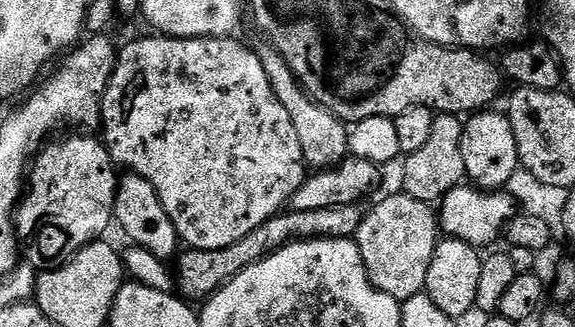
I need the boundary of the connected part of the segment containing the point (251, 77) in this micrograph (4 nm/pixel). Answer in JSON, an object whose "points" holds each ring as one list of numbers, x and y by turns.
{"points":[[151,34,151,39,134,39,126,48,117,52,114,60,114,72,110,74,110,84,102,98,101,134,110,156,119,168,144,177,156,189,168,217,172,217,172,225,176,225,179,240,187,248,196,251,215,251,228,245,236,245,248,233,264,225,272,216,279,214,289,204,290,198,300,189,307,177,308,166,304,153,301,152,300,140,296,128,284,106,280,105,272,85,269,84,264,65,261,64,257,50,253,46,245,47,237,43,237,38,225,39,174,39,171,35]]}

